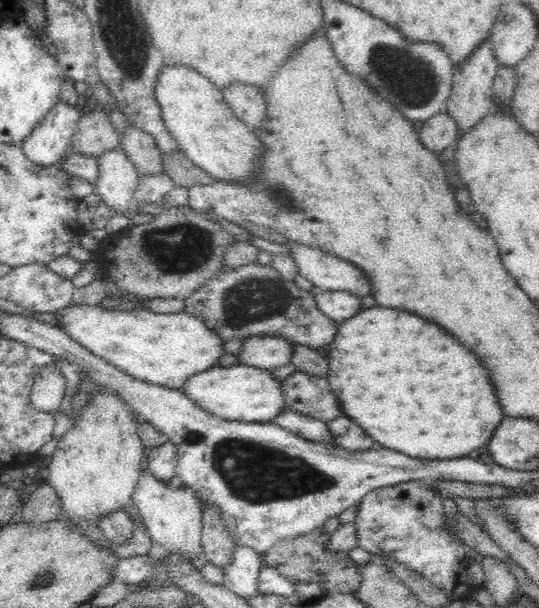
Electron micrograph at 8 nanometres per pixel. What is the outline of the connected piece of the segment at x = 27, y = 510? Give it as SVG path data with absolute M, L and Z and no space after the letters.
M39 481L36 491L26 494L18 518L26 522L46 523L56 520L58 513L60 513L58 494L50 484Z

